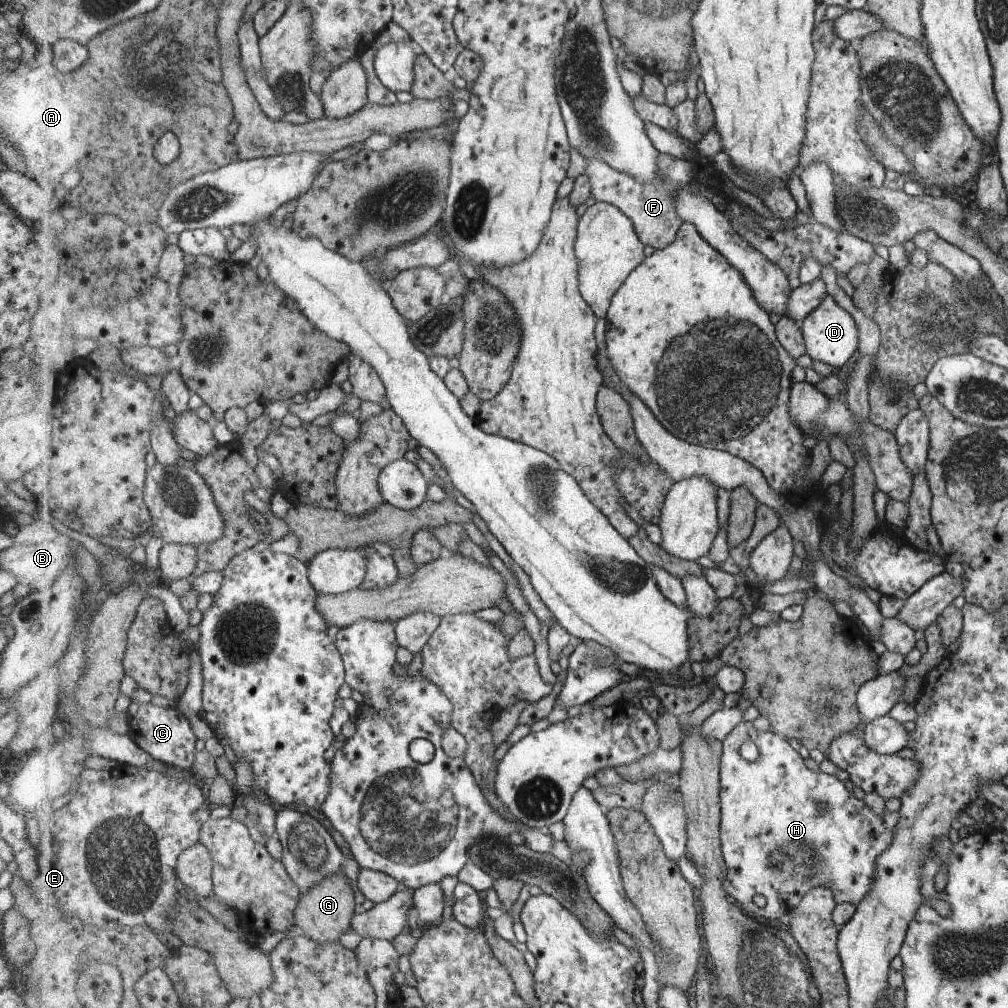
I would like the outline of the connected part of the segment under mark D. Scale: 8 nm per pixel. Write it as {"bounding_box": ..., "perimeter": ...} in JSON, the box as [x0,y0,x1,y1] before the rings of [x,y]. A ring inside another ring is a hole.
{"bounding_box":[800,296,859,368],"perimeter":[[[827,296],[823,303],[811,312],[807,319],[800,324],[802,335],[806,347],[806,354],[816,362],[841,368],[849,362],[849,358],[859,351],[859,328],[855,318],[837,304],[837,300],[832,296]]]}

